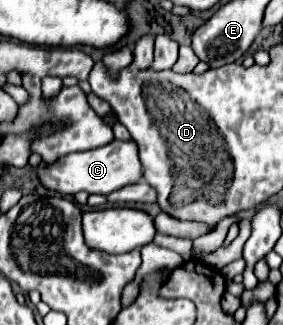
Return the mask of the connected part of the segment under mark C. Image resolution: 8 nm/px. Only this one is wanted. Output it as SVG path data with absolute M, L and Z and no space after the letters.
M130 138L130 140L112 140L108 142L108 146L62 156L54 164L40 168L38 176L46 188L70 196L80 190L86 190L88 194L112 194L114 190L120 190L128 184L136 184L142 178L142 166L138 158L138 146Z

